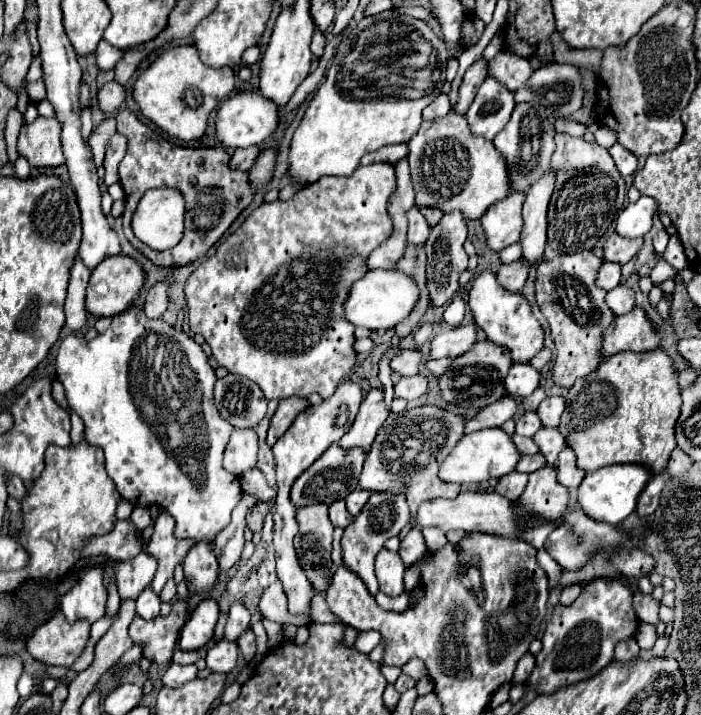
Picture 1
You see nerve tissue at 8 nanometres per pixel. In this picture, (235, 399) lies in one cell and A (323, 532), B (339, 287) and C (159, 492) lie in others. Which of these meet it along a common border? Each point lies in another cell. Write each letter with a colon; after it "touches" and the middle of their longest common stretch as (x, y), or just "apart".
A: apart
B: touches (253, 382)
C: touches (217, 407)

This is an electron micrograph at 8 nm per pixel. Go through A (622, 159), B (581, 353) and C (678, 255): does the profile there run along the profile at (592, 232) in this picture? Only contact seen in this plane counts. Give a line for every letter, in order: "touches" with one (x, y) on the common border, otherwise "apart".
A: touches (615, 164)
B: touches (582, 250)
C: apart

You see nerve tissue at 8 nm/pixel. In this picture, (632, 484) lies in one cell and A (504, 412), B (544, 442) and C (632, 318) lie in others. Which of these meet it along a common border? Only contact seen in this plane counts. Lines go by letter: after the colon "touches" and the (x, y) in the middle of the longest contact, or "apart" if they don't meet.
A: apart
B: apart
C: apart

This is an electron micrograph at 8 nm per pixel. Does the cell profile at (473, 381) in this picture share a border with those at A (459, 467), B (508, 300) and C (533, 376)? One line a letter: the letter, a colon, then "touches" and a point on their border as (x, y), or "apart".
A: apart
B: touches (504, 347)
C: touches (504, 378)

